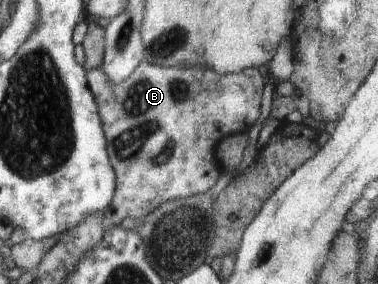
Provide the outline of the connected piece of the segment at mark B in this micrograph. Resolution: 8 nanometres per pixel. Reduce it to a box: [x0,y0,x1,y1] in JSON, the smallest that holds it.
[87,61,264,225]

